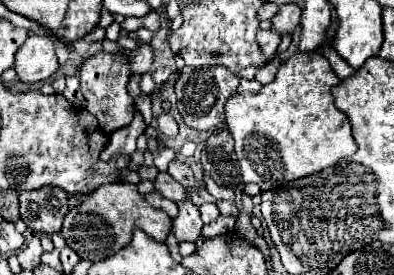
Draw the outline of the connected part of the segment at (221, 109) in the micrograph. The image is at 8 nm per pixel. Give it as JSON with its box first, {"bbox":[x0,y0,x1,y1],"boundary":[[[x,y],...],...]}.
{"bbox":[175,66,239,130],"boundary":[[[201,66],[191,76],[183,74],[175,82],[175,94],[177,94],[177,110],[181,112],[187,126],[197,130],[209,130],[217,128],[225,122],[225,102],[237,92],[239,76],[229,72],[223,66]]]}

